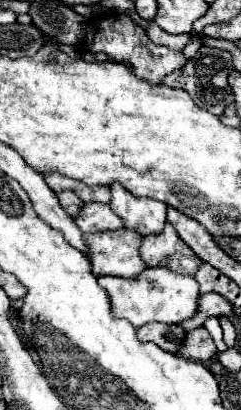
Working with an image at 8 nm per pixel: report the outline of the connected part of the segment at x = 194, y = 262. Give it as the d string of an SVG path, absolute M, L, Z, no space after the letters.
M169 223L163 233L143 237L139 251L147 267L169 267L171 271L181 271L181 275L195 275L203 265L203 261L197 259Z

